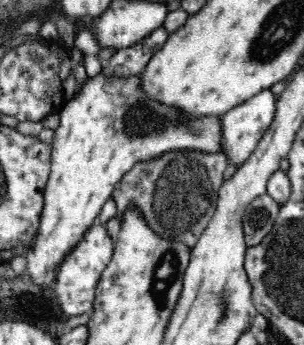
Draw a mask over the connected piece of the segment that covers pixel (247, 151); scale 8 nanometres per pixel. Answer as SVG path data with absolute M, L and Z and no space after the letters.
M270 88L260 90L258 94L248 98L246 102L228 110L221 118L222 125L222 151L227 156L229 162L234 166L242 166L248 160L250 154L258 147L265 132L269 129L275 117L277 96Z

